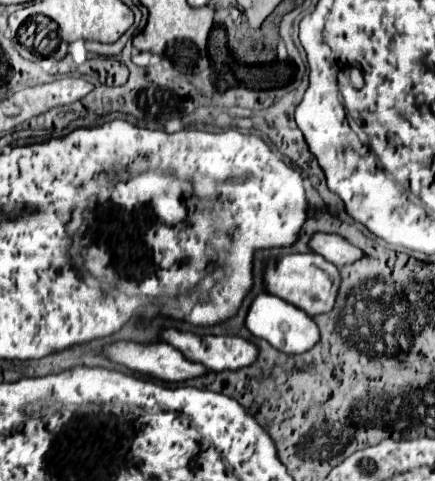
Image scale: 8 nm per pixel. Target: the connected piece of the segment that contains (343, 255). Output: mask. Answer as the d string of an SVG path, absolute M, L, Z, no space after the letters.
M316 234L310 240L310 248L338 268L346 264L354 264L366 256L358 246L350 244L346 238L336 234Z

